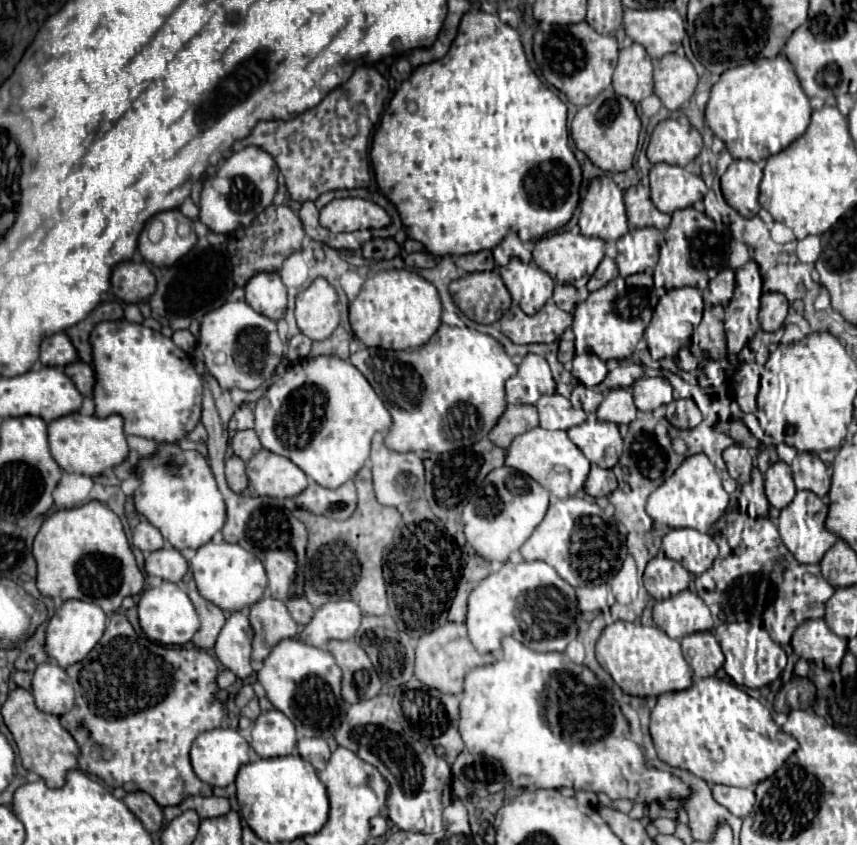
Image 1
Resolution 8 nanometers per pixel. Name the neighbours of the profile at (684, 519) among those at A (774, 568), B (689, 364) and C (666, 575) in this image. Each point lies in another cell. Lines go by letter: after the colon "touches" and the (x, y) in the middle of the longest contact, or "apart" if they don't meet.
A: touches (717, 520)
B: apart
C: apart

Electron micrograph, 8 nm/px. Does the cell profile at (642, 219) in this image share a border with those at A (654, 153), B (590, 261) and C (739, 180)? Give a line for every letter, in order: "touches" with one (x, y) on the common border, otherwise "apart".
A: apart
B: apart
C: apart

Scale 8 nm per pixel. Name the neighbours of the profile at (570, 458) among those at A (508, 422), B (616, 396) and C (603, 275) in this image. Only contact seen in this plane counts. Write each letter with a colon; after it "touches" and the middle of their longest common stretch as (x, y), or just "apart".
A: touches (521, 433)
B: apart
C: apart

